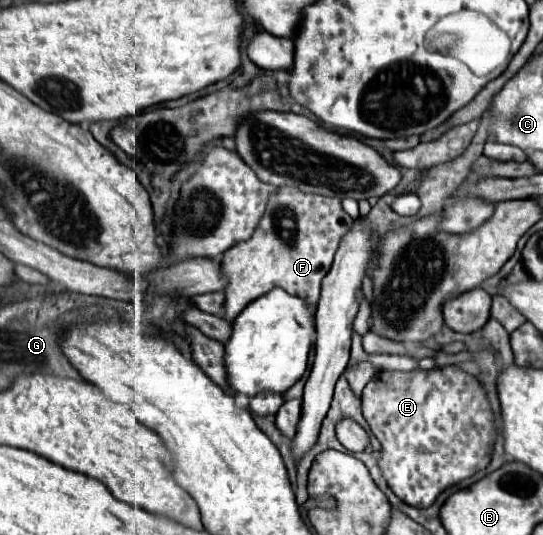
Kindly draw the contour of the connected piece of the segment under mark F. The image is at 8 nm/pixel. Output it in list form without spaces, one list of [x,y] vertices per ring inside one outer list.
[[[280,186],[278,194],[268,202],[254,236],[232,246],[222,256],[222,276],[228,282],[224,288],[226,300],[222,318],[232,322],[246,308],[246,304],[270,292],[274,286],[302,298],[314,314],[322,290],[322,278],[332,266],[340,238],[352,226],[354,218],[342,210],[338,198],[304,194],[298,188]]]

